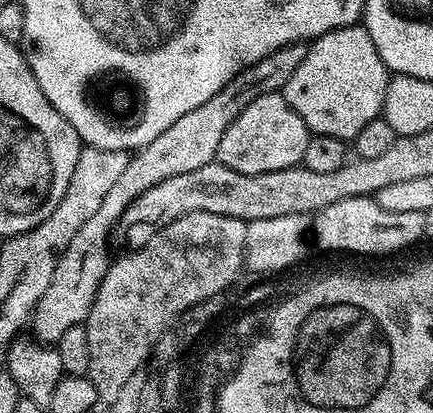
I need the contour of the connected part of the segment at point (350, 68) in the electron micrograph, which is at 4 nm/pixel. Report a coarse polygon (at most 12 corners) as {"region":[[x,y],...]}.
{"region":[[363,25],[306,46],[287,105],[351,141],[382,114],[391,72]]}

